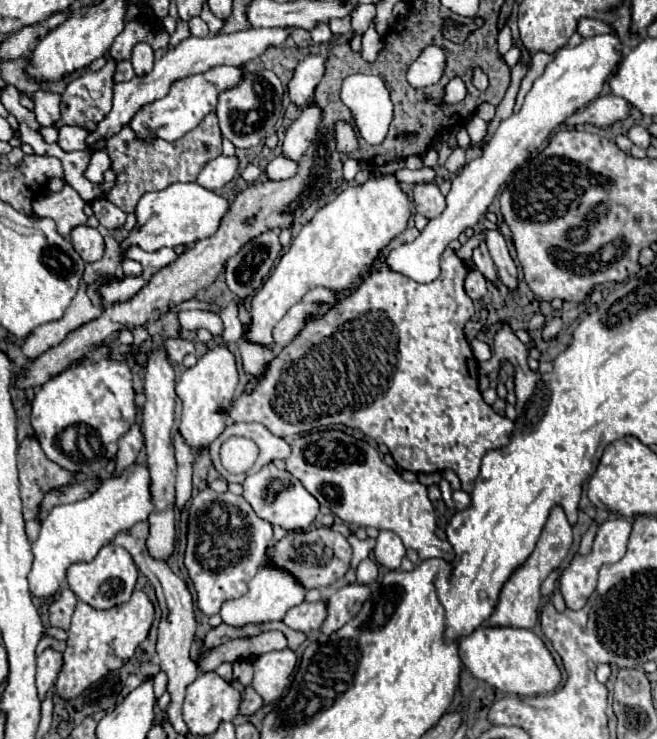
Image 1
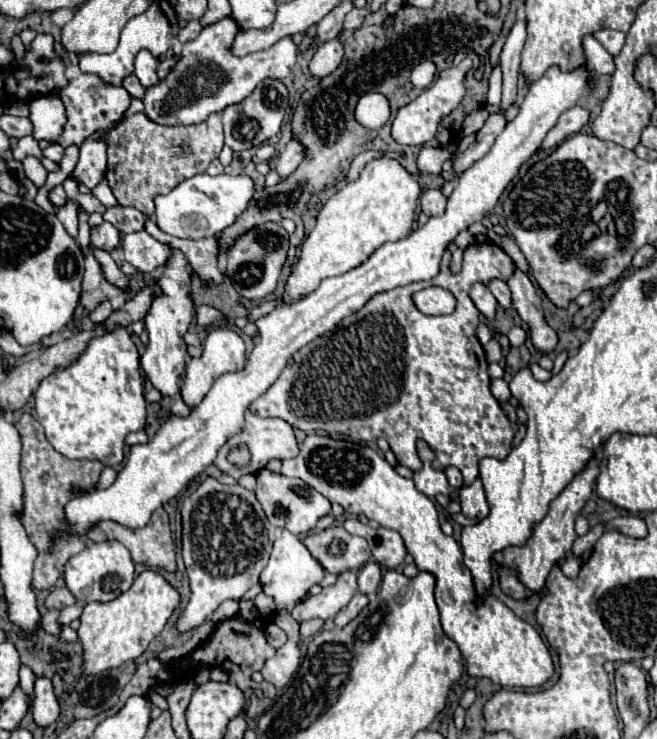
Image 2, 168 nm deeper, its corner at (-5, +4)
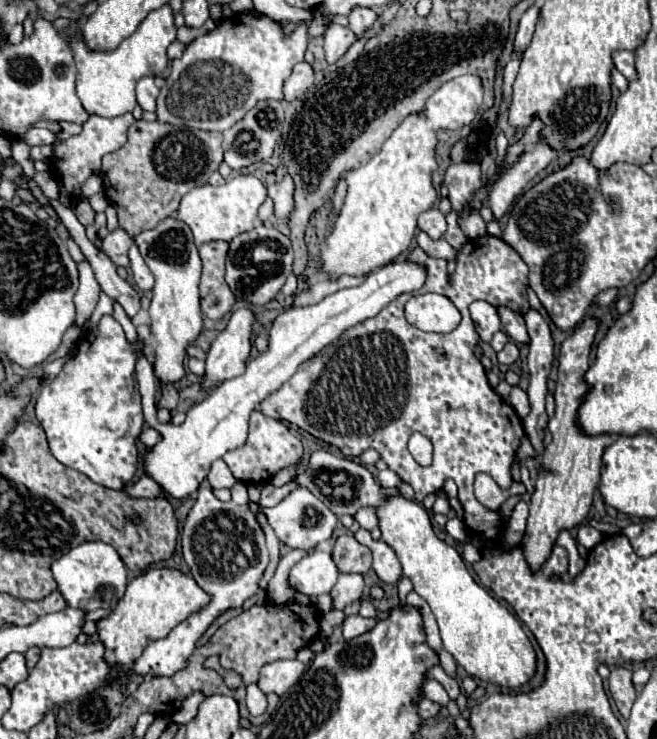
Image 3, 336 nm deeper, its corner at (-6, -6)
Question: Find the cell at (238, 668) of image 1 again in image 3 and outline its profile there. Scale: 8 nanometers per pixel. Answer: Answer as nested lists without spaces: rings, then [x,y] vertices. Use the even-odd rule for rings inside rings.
[[[249,684],[247,686],[247,708],[249,708],[249,712],[253,716],[259,716],[265,712],[265,706],[267,706],[265,694],[259,690],[257,684]]]

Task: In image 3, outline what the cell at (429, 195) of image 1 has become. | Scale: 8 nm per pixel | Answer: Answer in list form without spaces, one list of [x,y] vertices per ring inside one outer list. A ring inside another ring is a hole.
[[[429,208],[425,210],[421,216],[419,216],[419,230],[427,232],[431,238],[441,238],[447,230],[447,222],[445,222],[445,216],[439,208]]]

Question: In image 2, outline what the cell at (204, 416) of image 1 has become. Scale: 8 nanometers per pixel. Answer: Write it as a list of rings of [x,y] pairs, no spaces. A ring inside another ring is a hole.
[[[214,328],[206,342],[204,342],[204,350],[200,358],[192,358],[188,368],[186,368],[186,376],[182,382],[182,398],[188,406],[196,406],[200,404],[200,400],[206,396],[206,392],[212,388],[214,380],[226,372],[236,372],[244,366],[244,340],[232,330],[232,328]]]

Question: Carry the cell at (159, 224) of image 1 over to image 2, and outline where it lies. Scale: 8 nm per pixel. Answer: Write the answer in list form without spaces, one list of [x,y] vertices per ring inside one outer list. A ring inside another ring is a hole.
[[[196,174],[182,184],[178,184],[170,194],[156,196],[156,224],[162,232],[168,232],[178,238],[206,238],[216,236],[224,228],[232,226],[236,218],[246,210],[248,202],[256,192],[254,180],[246,174],[230,176],[210,176]]]

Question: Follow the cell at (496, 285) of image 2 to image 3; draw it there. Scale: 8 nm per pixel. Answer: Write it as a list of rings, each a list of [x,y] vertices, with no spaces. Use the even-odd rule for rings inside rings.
[[[497,306],[497,314],[503,322],[503,330],[517,342],[529,342],[527,330],[525,330],[525,322],[523,316],[517,314],[515,310],[509,310],[507,306]]]

